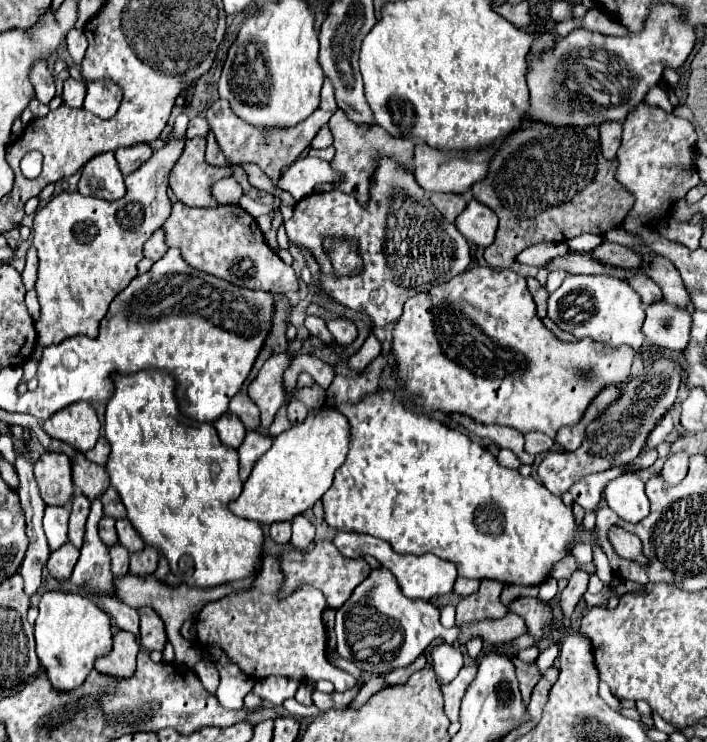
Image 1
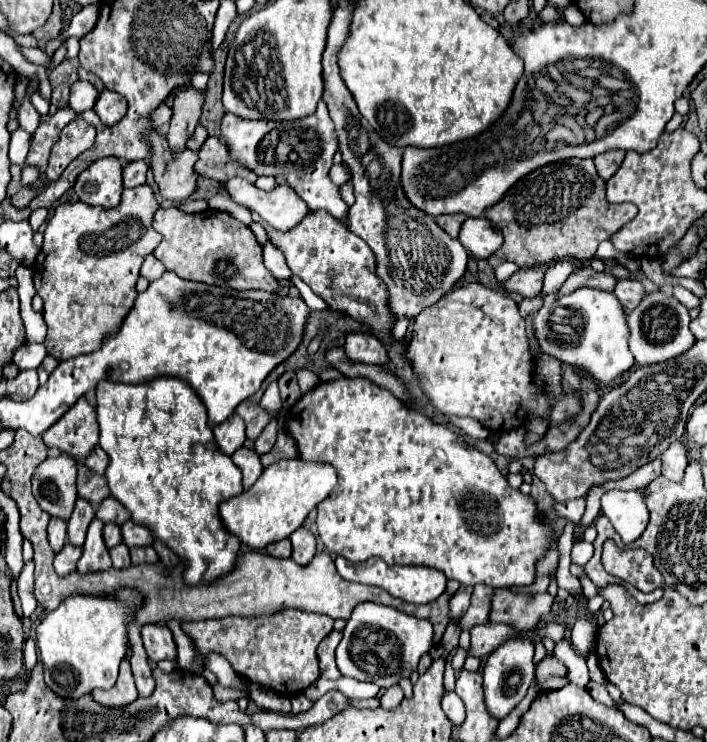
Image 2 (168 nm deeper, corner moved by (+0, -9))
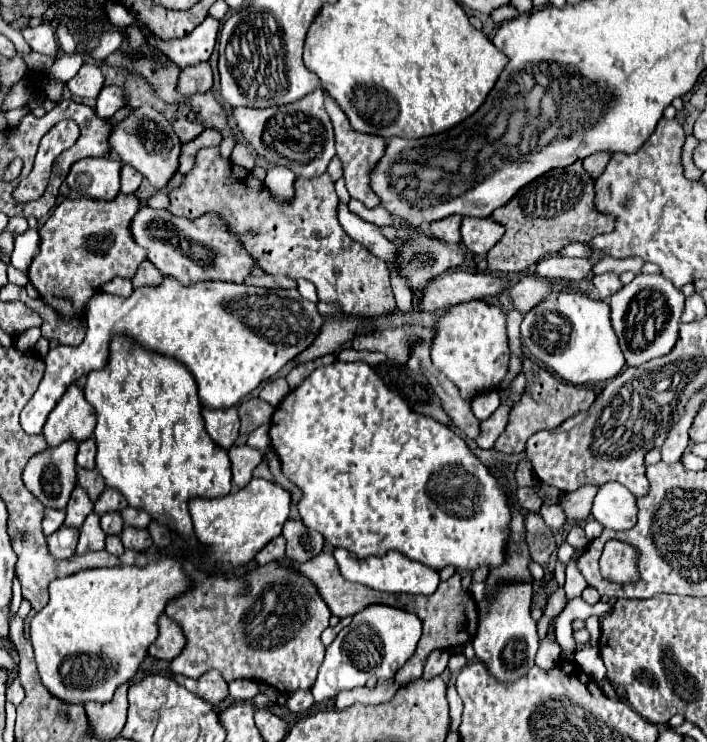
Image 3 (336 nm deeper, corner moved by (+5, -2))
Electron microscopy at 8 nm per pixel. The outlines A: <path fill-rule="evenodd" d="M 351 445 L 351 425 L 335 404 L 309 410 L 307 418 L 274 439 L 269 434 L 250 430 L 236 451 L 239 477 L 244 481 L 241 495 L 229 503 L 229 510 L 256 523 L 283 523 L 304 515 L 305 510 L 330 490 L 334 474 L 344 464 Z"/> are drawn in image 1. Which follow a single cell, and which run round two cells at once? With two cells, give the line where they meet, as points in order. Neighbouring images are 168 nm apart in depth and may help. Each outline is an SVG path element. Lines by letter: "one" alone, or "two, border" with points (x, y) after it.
A: two, border (273, 438), (272, 444), (255, 462), (245, 481)

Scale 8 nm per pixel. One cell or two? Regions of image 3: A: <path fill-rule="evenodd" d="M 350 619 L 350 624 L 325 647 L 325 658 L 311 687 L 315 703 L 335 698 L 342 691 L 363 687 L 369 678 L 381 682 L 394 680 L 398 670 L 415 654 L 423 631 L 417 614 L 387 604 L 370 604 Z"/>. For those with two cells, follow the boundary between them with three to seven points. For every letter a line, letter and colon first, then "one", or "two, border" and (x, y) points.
A: one

